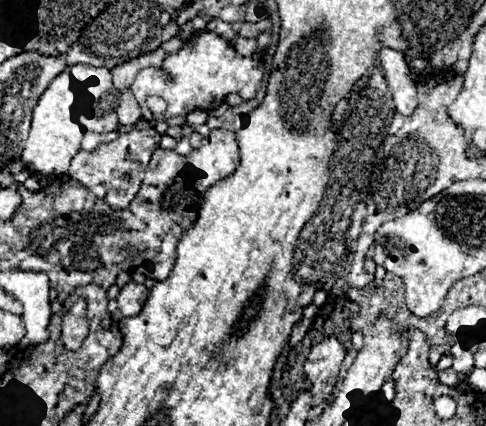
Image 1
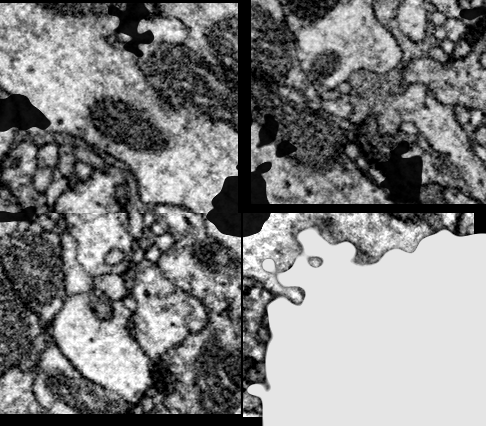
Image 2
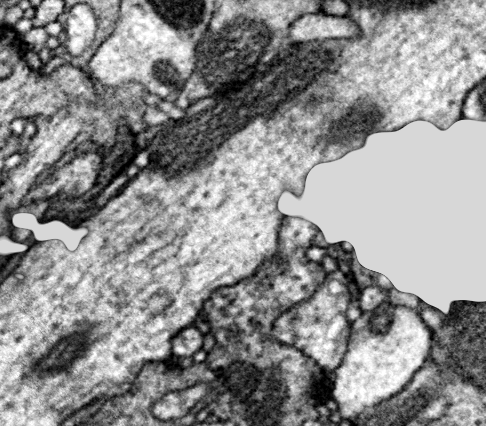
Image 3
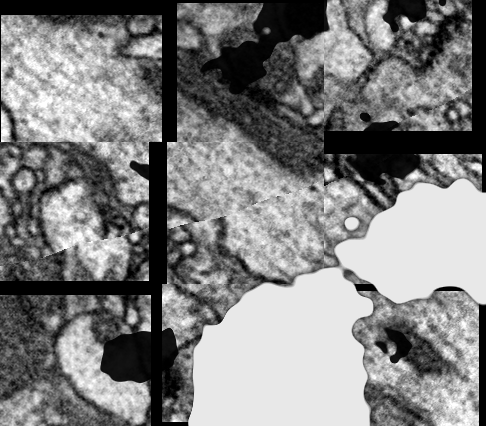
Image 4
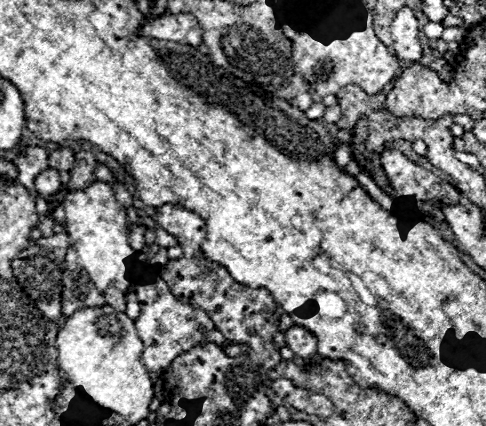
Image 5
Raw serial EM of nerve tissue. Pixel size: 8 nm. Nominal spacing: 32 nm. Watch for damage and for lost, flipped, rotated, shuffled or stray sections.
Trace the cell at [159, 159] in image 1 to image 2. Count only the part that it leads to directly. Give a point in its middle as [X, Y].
[214, 378]

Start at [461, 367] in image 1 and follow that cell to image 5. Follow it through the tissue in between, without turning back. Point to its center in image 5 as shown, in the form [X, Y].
[451, 34]

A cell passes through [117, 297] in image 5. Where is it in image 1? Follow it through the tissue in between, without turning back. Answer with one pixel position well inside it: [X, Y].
[128, 114]

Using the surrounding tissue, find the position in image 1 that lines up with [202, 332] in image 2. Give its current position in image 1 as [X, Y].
[106, 210]

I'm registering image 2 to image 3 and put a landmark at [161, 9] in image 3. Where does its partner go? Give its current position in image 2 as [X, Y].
[332, 0]

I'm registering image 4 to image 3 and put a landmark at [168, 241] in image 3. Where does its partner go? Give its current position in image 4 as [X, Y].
[324, 249]

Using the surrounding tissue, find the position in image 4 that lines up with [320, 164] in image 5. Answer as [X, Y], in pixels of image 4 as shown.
[314, 167]

